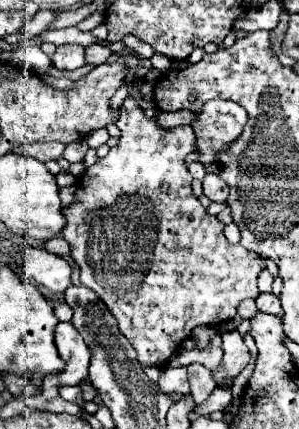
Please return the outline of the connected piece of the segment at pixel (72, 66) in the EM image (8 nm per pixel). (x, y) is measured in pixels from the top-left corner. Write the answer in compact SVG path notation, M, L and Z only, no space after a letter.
M61 45L51 61L61 71L75 71L85 65L85 49L81 45Z

